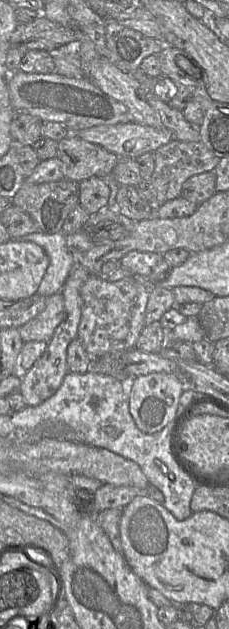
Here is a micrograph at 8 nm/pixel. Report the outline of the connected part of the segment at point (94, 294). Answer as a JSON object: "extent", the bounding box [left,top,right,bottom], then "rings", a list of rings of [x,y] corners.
{"extent":[77,276,150,359],"rings":[[[89,276],[80,289],[83,299],[77,338],[92,359],[113,352],[134,349],[145,326],[145,311],[150,286],[140,278],[129,276],[116,282]]]}

